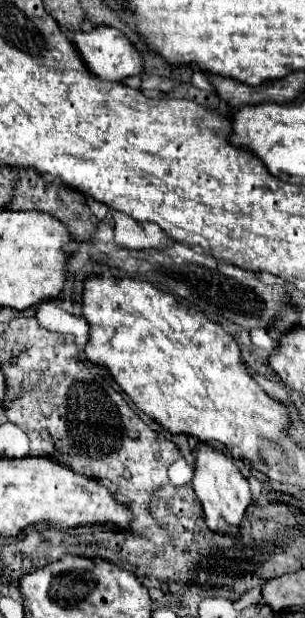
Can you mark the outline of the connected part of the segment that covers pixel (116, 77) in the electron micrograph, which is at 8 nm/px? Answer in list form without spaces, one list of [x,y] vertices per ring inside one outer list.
[[[99,26],[89,32],[75,32],[71,42],[75,42],[75,46],[79,46],[79,54],[83,54],[83,62],[87,62],[87,70],[91,70],[97,78],[103,78],[109,82],[119,82],[119,80],[139,74],[143,70],[143,60],[141,60],[139,52],[115,28]]]

